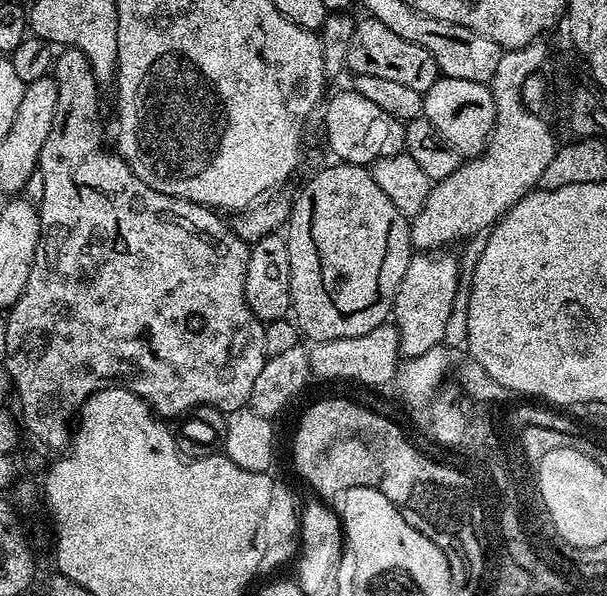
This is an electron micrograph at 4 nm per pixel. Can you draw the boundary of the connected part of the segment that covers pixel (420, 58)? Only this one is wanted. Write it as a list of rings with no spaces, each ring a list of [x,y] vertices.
[[[372,16],[356,19],[345,64],[352,68],[354,75],[374,74],[376,78],[390,78],[393,82],[402,82],[404,86],[421,93],[427,92],[441,75],[429,50],[417,46],[417,42],[405,42],[405,38],[393,34],[385,22],[377,22],[377,18]]]

